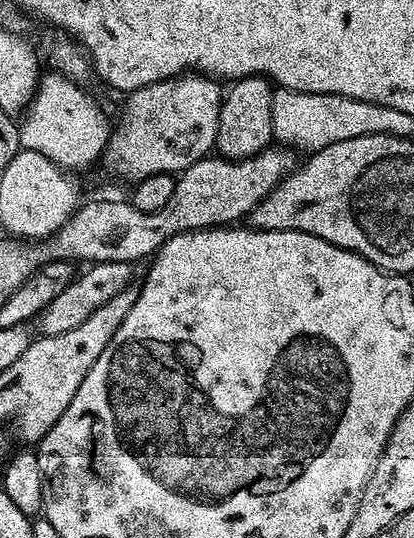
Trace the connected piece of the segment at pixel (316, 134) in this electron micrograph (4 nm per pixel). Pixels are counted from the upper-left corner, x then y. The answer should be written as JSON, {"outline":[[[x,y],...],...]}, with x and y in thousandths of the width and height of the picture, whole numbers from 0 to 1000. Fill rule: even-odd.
{"outline":[[[674,164],[659,175],[659,234],[686,273],[758,283],[824,260],[906,249],[925,227],[925,204],[891,190],[819,182],[809,171],[725,171]]]}

